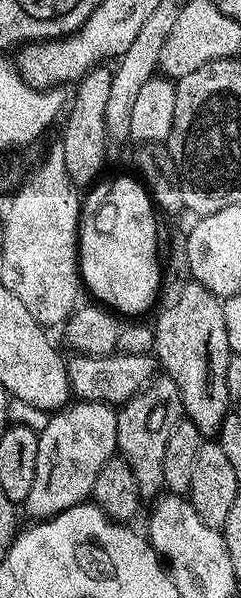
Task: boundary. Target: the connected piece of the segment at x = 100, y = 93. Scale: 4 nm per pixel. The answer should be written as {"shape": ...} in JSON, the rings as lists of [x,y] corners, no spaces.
{"shape":[[[97,67],[80,78],[70,101],[68,122],[64,125],[64,161],[72,172],[73,181],[81,186],[88,185],[104,169],[104,160],[108,157],[110,140],[107,133],[107,104],[110,100],[113,70]]]}

